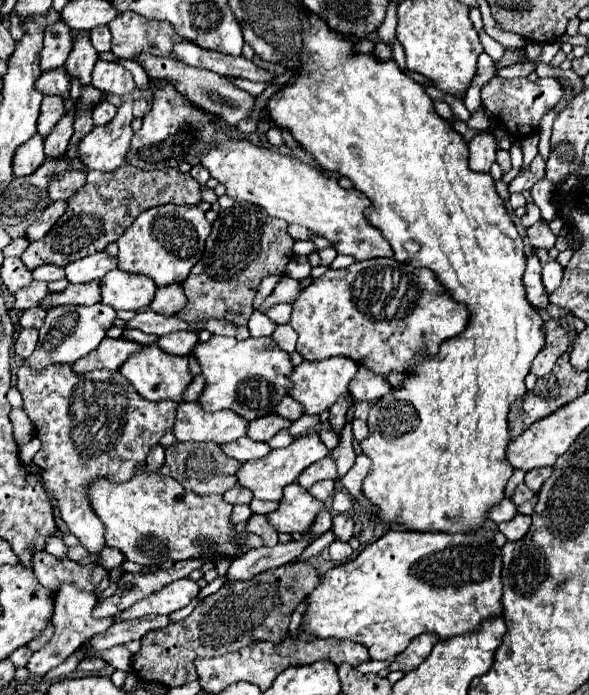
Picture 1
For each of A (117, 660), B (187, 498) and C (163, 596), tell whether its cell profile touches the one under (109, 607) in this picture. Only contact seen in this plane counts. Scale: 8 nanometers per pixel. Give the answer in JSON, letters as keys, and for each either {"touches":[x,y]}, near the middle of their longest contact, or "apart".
{"A":"apart","B":{"touches":[191,558]},"C":{"touches":[150,594]}}

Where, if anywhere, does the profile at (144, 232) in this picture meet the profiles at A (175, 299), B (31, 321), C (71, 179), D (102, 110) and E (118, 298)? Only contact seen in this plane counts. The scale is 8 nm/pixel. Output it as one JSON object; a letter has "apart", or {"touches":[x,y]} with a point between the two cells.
{"A":{"touches":[170,284]},"B":"apart","C":"apart","D":"apart","E":{"touches":[139,273]}}

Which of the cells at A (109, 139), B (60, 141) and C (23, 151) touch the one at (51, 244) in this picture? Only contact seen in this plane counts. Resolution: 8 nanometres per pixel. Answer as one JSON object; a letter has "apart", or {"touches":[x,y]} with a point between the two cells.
{"A":{"touches":[106,171]},"B":"apart","C":"apart"}

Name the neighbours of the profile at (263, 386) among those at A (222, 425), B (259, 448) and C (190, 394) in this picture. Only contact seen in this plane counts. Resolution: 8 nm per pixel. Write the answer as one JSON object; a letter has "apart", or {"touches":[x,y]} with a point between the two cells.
{"A":{"touches":[222,409]},"B":"apart","C":{"touches":[203,387]}}

